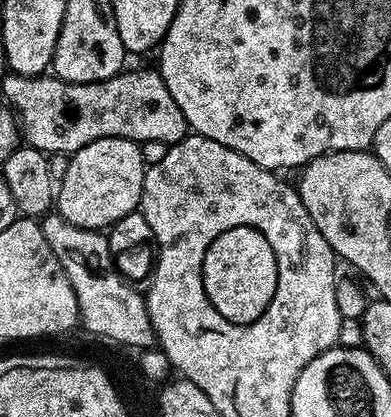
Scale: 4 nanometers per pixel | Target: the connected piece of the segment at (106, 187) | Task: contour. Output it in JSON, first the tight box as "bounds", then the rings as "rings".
{"bounds":[55,137,145,230],"rings":[[[100,137],[94,143],[86,143],[86,147],[69,156],[66,175],[58,182],[55,212],[74,223],[74,227],[107,230],[118,219],[139,210],[145,168],[140,145],[135,141]]]}

